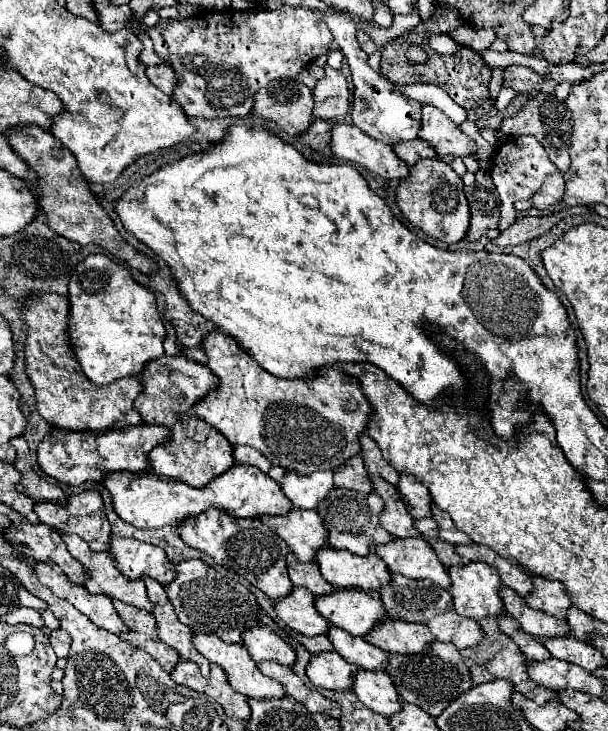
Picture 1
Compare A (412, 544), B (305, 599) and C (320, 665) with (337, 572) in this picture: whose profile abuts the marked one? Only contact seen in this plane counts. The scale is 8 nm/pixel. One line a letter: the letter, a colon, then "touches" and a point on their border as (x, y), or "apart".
A: touches (382, 560)
B: apart
C: apart

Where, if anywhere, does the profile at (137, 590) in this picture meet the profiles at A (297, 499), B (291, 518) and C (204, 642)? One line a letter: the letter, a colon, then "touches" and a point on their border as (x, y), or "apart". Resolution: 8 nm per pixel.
A: apart
B: apart
C: apart

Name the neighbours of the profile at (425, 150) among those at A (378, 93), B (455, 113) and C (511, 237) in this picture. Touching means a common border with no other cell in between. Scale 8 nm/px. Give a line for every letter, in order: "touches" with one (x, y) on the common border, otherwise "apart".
A: touches (405, 140)
B: apart
C: apart

